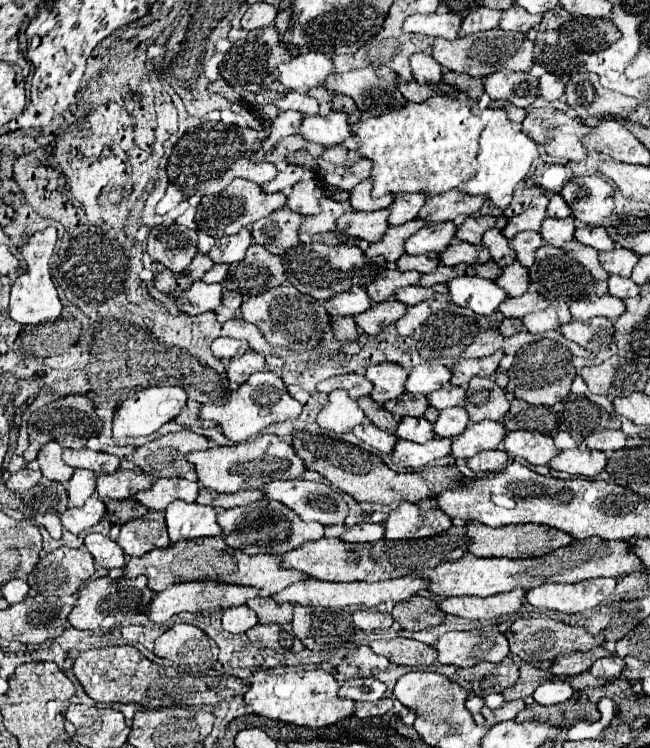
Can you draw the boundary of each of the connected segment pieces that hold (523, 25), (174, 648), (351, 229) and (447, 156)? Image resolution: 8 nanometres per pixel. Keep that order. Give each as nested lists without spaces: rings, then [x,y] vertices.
[[[517,5],[503,11],[503,17],[501,17],[501,29],[505,29],[505,31],[527,33],[537,23],[541,23],[541,15],[531,15],[529,11],[525,11],[523,7],[517,7]]]
[[[179,623],[157,637],[153,653],[173,661],[177,667],[201,673],[215,667],[219,647],[199,627]]]
[[[379,209],[373,213],[349,211],[337,219],[337,229],[345,231],[351,237],[359,237],[369,243],[377,243],[389,227],[387,217],[389,217],[389,209]]]
[[[435,95],[427,103],[409,103],[403,109],[387,111],[381,117],[369,117],[365,121],[359,121],[359,125],[355,127],[361,157],[373,161],[373,197],[417,191],[425,191],[427,195],[439,195],[449,189],[459,189],[461,183],[469,179],[475,171],[479,133],[481,121],[471,115],[471,109],[465,107],[461,101],[445,95]]]

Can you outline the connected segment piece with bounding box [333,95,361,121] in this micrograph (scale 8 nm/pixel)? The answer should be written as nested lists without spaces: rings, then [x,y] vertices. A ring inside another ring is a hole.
[[[335,95],[335,99],[333,99],[333,109],[335,109],[335,111],[345,111],[345,113],[351,117],[351,121],[353,121],[355,113],[357,113],[357,121],[361,119],[361,111],[357,109],[355,101],[353,101],[351,97],[347,97],[347,95]]]

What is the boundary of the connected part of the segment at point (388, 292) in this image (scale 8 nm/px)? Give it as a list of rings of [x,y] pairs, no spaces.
[[[383,271],[379,279],[375,279],[373,283],[367,285],[367,293],[369,297],[375,301],[375,303],[381,303],[381,301],[387,301],[395,295],[397,289],[401,287],[407,287],[407,285],[417,285],[421,279],[421,273],[419,271]]]

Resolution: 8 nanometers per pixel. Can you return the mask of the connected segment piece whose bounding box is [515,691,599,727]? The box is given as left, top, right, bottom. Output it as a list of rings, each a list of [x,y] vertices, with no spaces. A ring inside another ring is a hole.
[[[575,691],[575,695],[565,701],[565,703],[557,703],[557,705],[527,705],[517,717],[515,723],[525,723],[525,721],[545,721],[549,725],[555,727],[571,727],[575,721],[597,721],[599,713],[593,707],[593,703],[587,699],[585,693]]]

